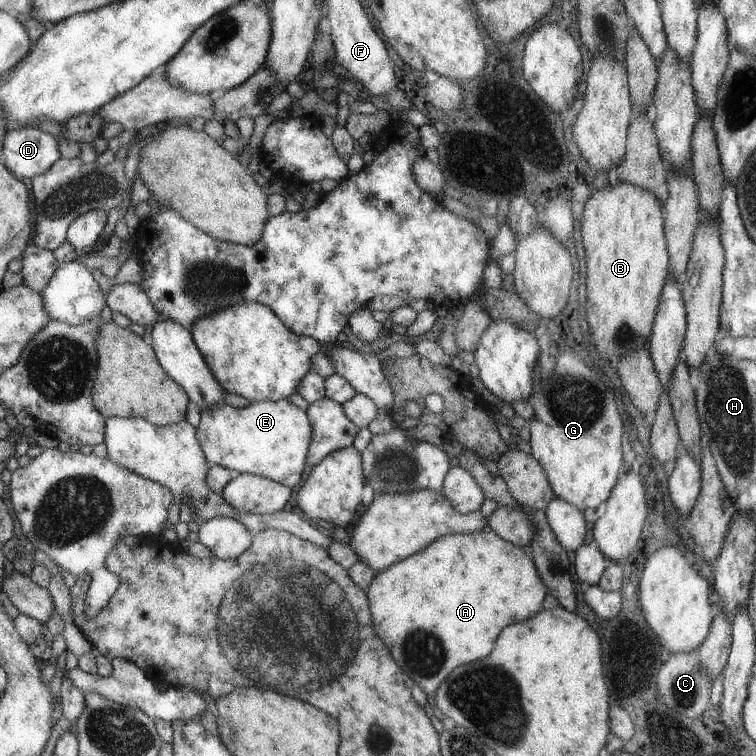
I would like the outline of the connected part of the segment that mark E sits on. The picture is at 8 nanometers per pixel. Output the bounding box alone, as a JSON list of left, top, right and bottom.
[196,398,312,488]

